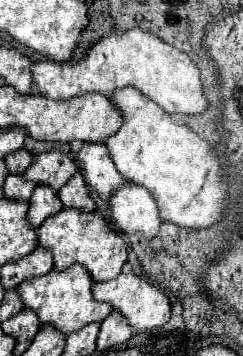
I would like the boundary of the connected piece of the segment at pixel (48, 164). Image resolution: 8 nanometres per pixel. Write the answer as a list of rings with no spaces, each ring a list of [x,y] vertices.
[[[53,150],[39,154],[35,162],[27,168],[25,178],[37,184],[47,184],[53,190],[59,190],[75,172],[77,172],[75,160],[59,150]]]

